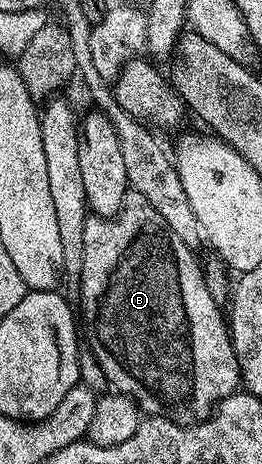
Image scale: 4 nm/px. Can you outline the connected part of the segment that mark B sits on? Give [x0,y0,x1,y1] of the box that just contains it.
[76,189,240,425]

